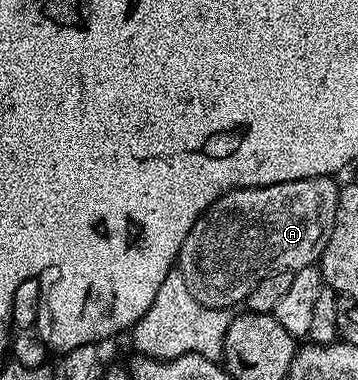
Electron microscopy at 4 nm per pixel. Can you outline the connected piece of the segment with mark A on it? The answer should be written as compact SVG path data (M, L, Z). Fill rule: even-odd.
M303 177L297 181L283 181L273 185L259 185L249 189L232 189L222 195L190 227L190 235L180 248L178 270L186 281L194 299L208 308L231 310L232 305L247 302L250 291L266 275L286 273L316 265L324 254L334 215L338 211L340 189L332 177Z

